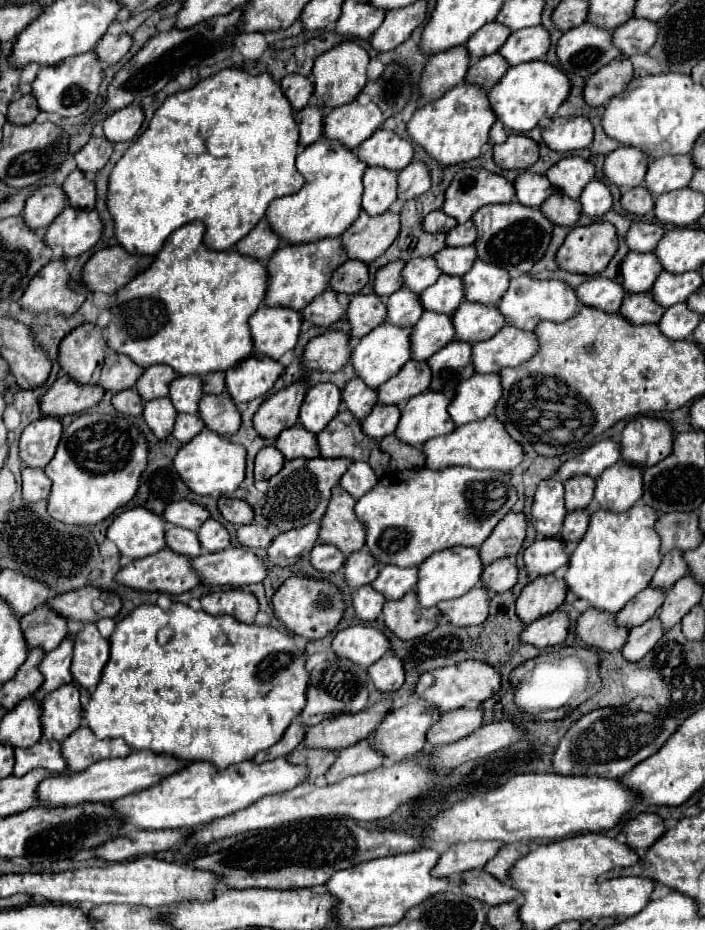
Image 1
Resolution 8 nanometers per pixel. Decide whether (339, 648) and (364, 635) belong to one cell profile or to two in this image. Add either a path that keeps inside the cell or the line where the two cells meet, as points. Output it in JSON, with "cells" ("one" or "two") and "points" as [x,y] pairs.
{"cells":"one","points":[[346,645],[353,634]]}

